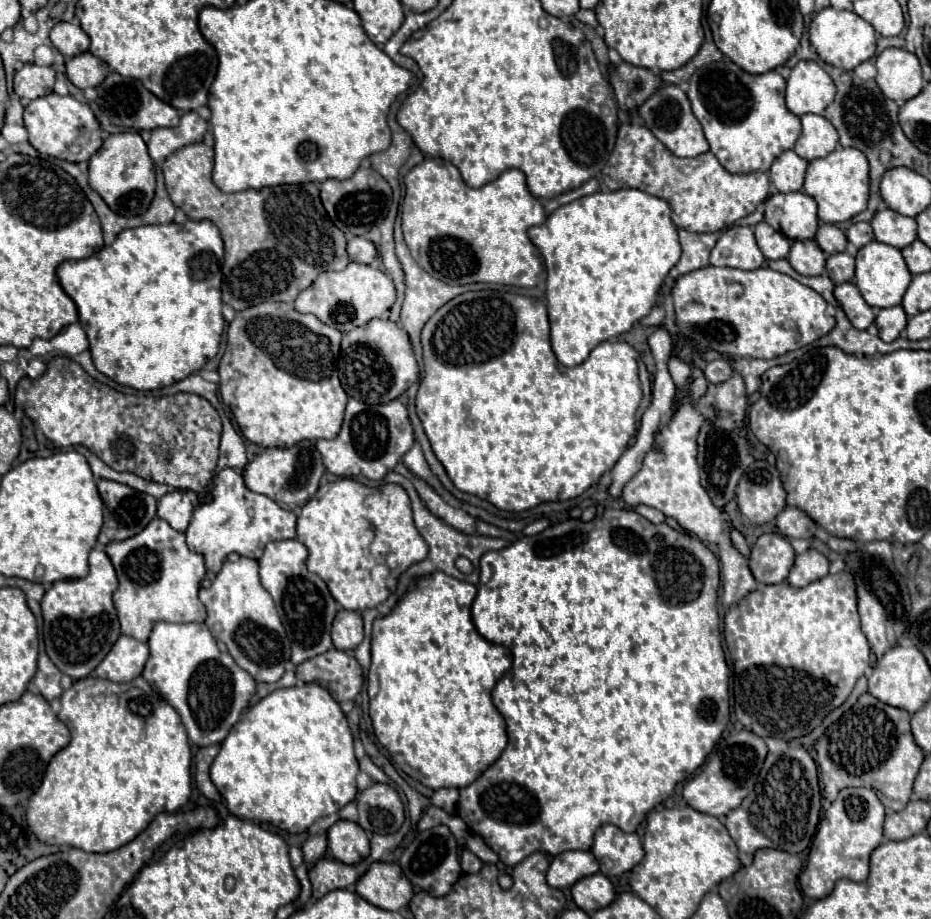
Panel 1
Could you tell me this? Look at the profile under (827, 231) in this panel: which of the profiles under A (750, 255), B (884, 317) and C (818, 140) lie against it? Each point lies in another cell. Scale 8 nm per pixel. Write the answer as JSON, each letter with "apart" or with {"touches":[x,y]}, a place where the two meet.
{"A":"apart","B":"apart","C":"apart"}

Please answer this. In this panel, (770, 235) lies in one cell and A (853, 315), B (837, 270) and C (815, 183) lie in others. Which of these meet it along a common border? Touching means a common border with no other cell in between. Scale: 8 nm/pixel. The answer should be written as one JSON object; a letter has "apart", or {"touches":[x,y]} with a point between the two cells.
{"A":"apart","B":"apart","C":"apart"}

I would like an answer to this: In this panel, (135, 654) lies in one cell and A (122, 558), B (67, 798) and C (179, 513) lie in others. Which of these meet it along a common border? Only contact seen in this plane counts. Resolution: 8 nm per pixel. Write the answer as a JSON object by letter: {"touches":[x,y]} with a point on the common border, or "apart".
{"A":{"touches":[134,638]},"B":{"touches":[113,680]},"C":"apart"}

